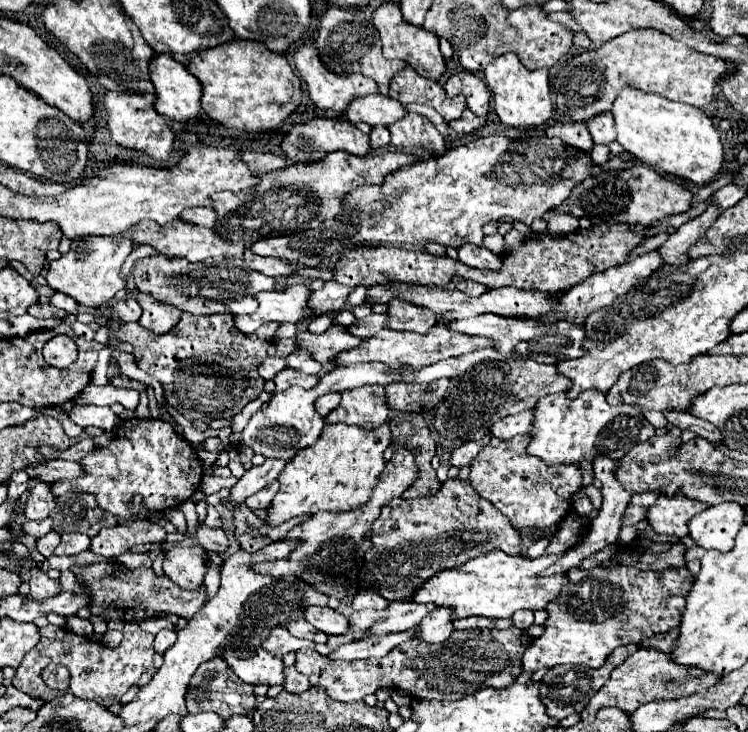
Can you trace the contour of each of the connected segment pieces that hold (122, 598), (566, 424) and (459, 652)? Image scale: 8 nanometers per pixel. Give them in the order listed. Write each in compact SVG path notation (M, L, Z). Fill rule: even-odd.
M102 562L86 568L72 568L72 572L78 576L78 580L82 580L82 584L86 584L86 590L90 592L92 614L102 616L104 620L118 618L124 622L140 622L160 612L190 620L206 604L206 588L202 592L184 592L170 578L158 578L152 568L130 570L118 562Z
M558 392L538 400L532 436L534 438L532 444L528 444L528 452L540 456L546 464L578 464L582 456L588 460L598 454L622 458L634 444L642 444L654 436L654 428L638 408L630 404L608 404L604 392L582 392L576 400L570 400L566 392Z
M512 626L508 630L456 630L446 642L428 644L428 650L404 650L398 646L376 660L330 660L316 650L302 648L296 652L296 670L310 678L310 686L326 688L328 696L340 702L360 702L378 688L402 688L420 700L460 700L486 686L504 688L512 684L522 672L522 654L530 642L524 630Z

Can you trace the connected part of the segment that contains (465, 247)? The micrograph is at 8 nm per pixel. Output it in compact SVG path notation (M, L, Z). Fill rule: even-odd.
M466 242L458 248L458 260L468 264L468 266L474 266L474 268L488 268L488 270L496 270L502 266L500 256L492 254L484 246L476 246L470 242Z

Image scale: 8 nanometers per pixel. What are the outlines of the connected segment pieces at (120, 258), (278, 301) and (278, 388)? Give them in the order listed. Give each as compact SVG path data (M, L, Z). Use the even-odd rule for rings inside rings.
M84 236L72 242L70 250L62 254L58 260L50 264L50 270L46 274L48 286L52 286L58 292L64 292L72 296L76 302L84 306L104 306L110 302L116 292L124 290L126 280L120 278L120 270L124 260L134 250L134 244L126 238L114 238L114 236Z
M292 284L284 290L260 292L256 294L258 310L248 316L234 316L236 326L242 332L256 332L266 322L310 322L314 318L314 310L310 308L310 288L306 284Z
M285 368L278 372L274 377L275 392L281 392L286 390L290 385L301 385L302 387L314 387L318 384L318 376L307 376L303 373Z

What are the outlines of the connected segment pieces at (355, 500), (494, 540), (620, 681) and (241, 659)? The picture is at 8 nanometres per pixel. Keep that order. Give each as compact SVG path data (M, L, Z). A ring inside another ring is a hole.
M326 424L316 444L298 452L298 456L288 462L286 470L282 470L282 476L278 476L280 492L274 498L274 504L268 508L270 516L266 522L270 526L278 526L294 516L316 514L318 510L340 512L358 508L370 498L380 474L386 468L384 450L390 446L390 442L392 434L388 424L374 430L348 424Z
M448 478L434 496L426 498L394 498L390 504L382 508L380 518L372 524L372 548L364 556L364 564L360 568L360 592L374 590L384 596L388 602L410 602L414 592L422 588L426 580L430 580L436 572L462 566L468 560L488 554L492 550L502 550L508 554L518 554L520 540L518 530L498 512L488 500L480 498L478 492L472 488L470 480Z
M640 648L636 654L632 654L630 658L626 658L624 664L620 664L618 668L614 668L614 672L610 674L608 681L600 688L604 688L606 692L610 692L610 696L614 696L614 706L628 714L632 714L638 706L652 702L652 700L672 700L672 698L682 698L688 696L692 692L698 692L702 686L710 688L712 684L720 682L722 676L718 674L702 674L698 678L688 676L688 666L676 664L672 660L670 654L656 650L656 648Z
M236 648L222 654L222 658L248 684L284 686L284 660L264 648Z

